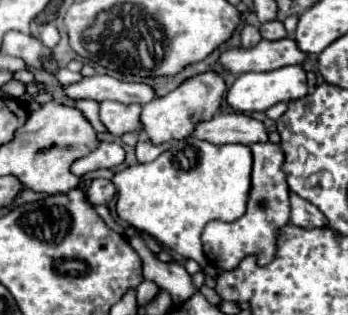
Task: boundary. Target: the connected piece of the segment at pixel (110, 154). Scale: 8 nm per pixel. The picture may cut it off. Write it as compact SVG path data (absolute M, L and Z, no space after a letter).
M100 142L88 156L78 158L70 172L76 176L84 176L88 172L94 172L98 168L114 168L124 162L124 150L120 144L114 142Z

